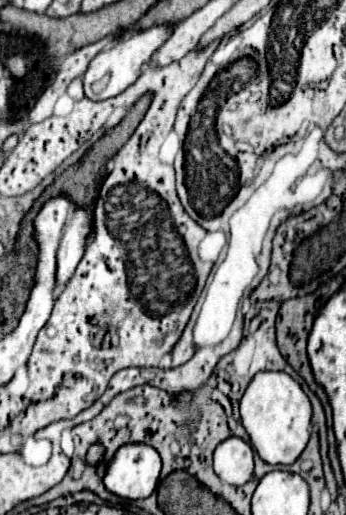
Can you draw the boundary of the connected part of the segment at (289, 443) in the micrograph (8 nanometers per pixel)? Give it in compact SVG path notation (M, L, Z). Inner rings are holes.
M284 372L256 374L240 400L240 416L254 450L272 466L288 466L296 462L310 440L312 404L302 386Z

